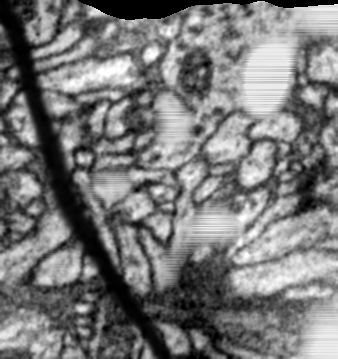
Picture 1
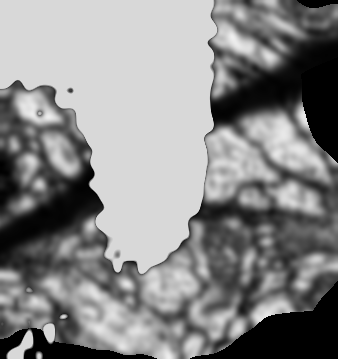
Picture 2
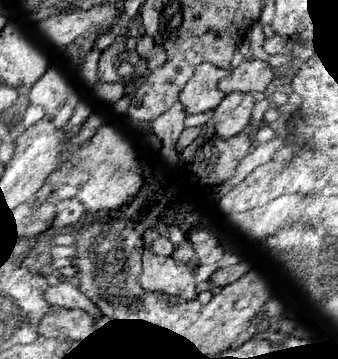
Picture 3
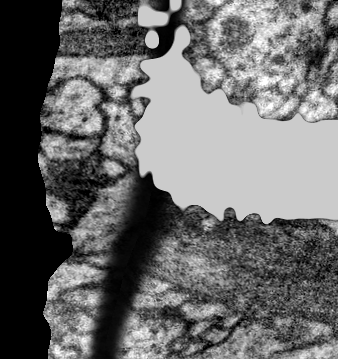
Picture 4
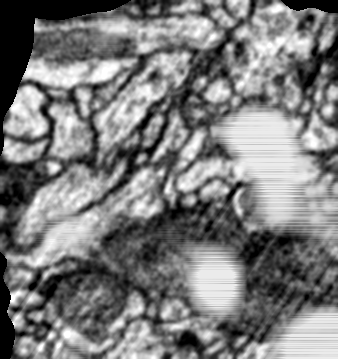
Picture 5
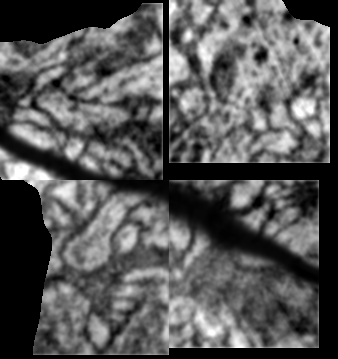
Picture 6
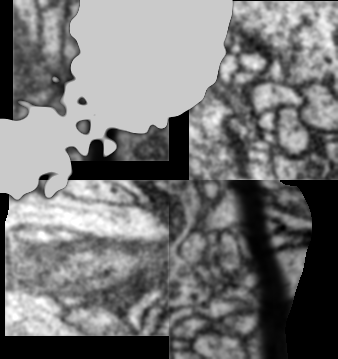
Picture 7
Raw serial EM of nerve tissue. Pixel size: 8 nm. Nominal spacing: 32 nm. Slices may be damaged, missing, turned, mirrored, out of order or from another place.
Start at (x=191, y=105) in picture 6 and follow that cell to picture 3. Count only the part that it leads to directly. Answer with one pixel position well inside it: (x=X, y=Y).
(x=147, y=50)

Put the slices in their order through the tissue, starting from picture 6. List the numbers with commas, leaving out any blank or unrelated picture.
6, 7, 1, 3, 2, 4, 5

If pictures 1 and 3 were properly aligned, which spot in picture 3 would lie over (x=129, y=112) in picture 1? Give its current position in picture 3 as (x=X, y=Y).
(x=118, y=57)

